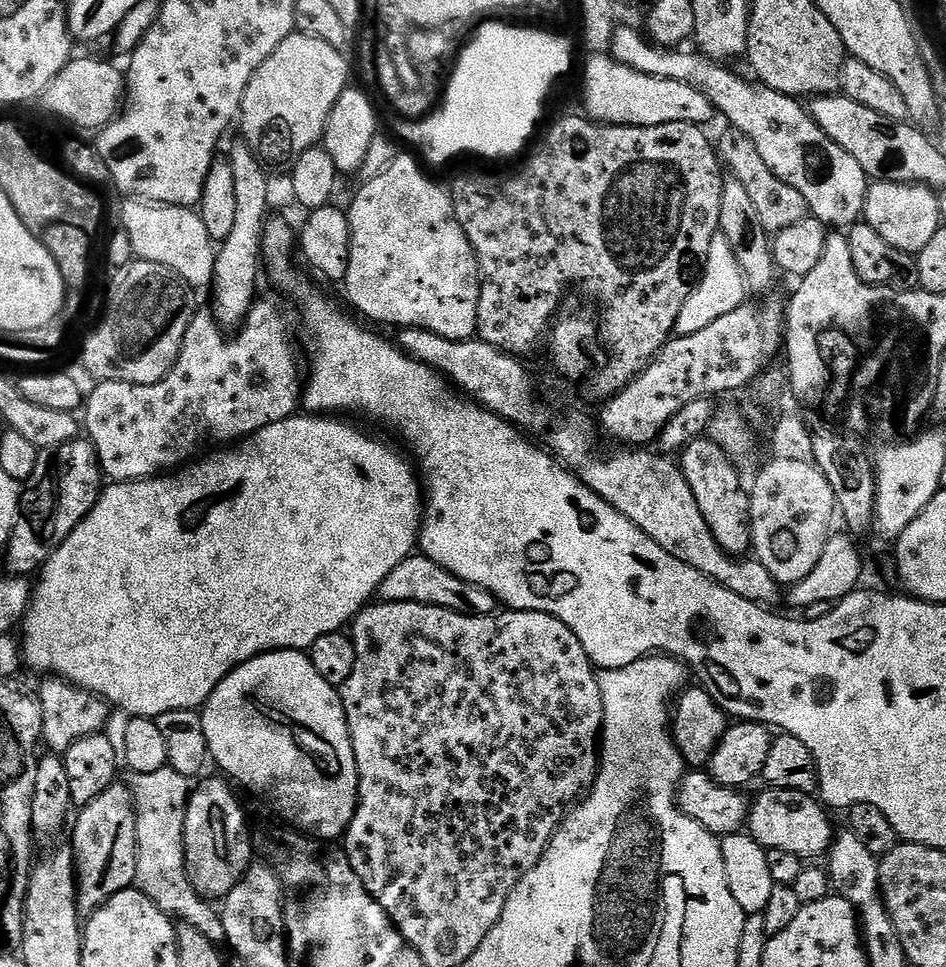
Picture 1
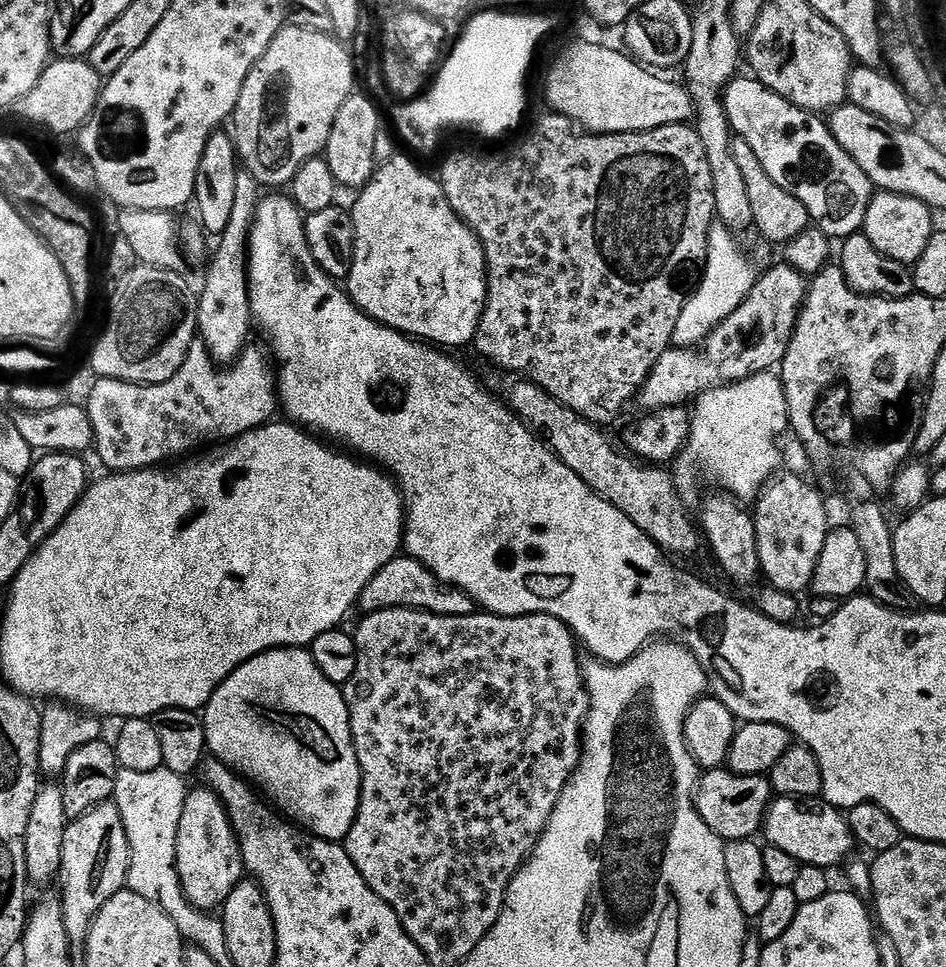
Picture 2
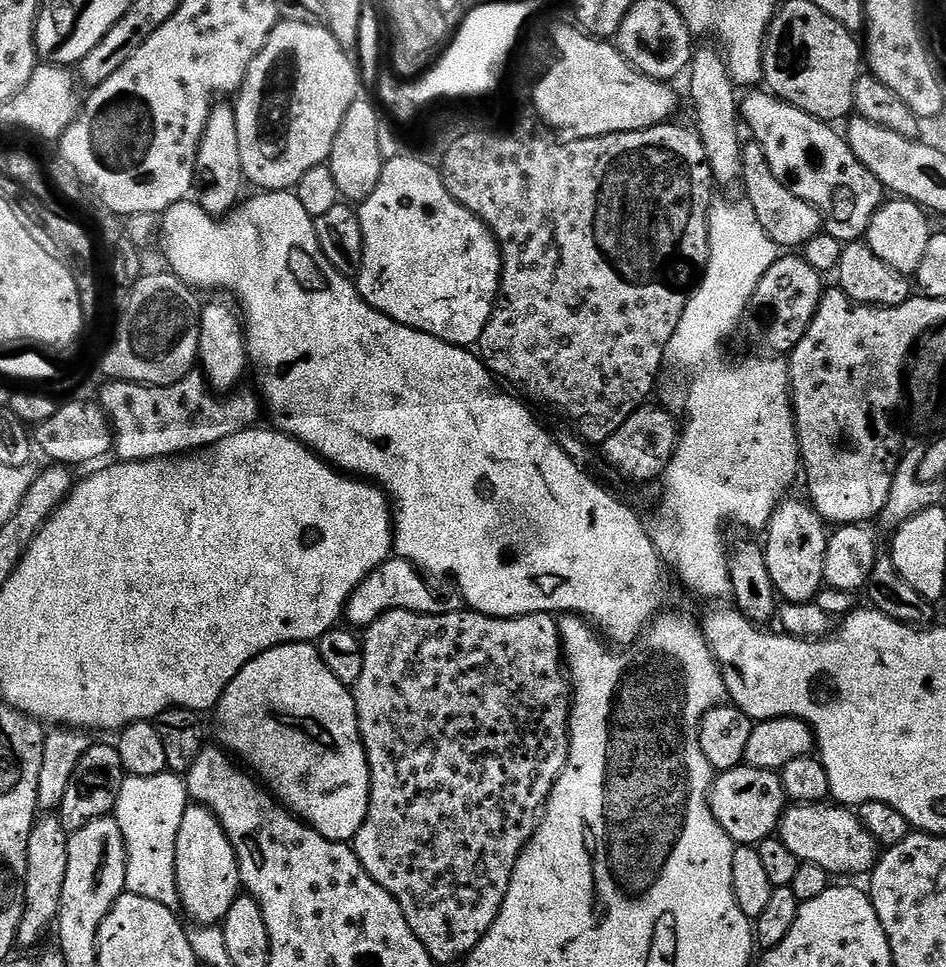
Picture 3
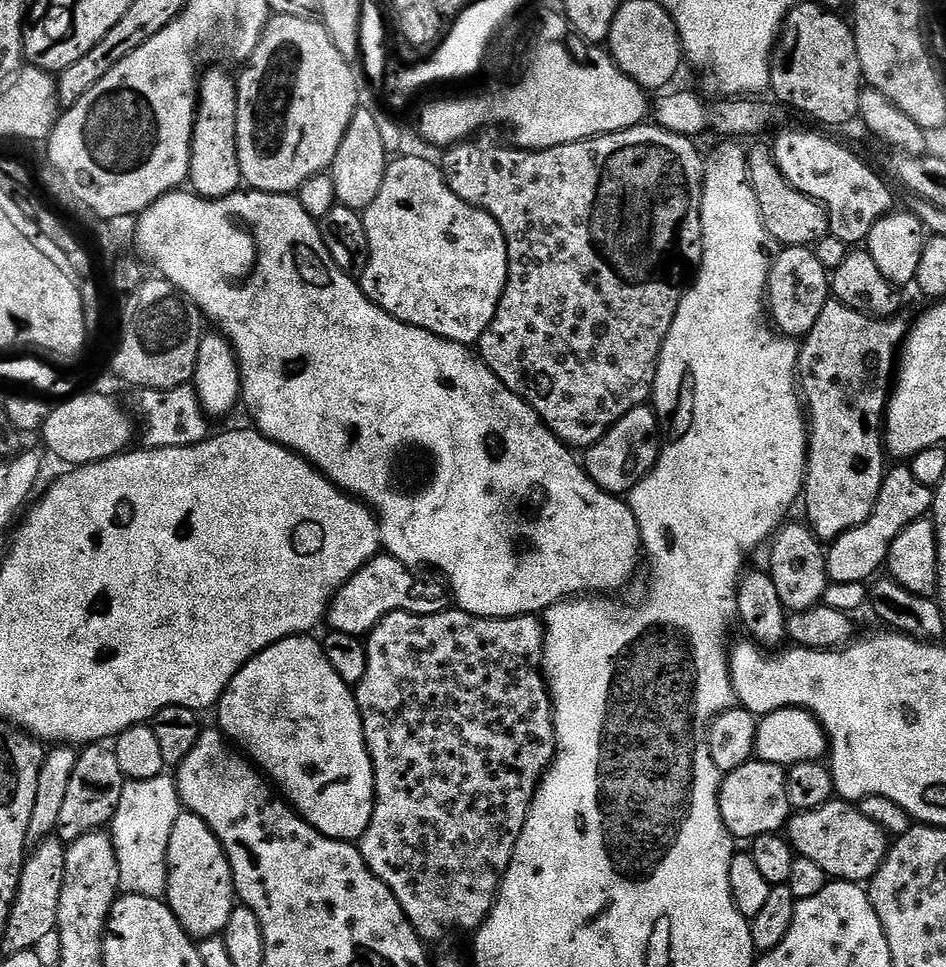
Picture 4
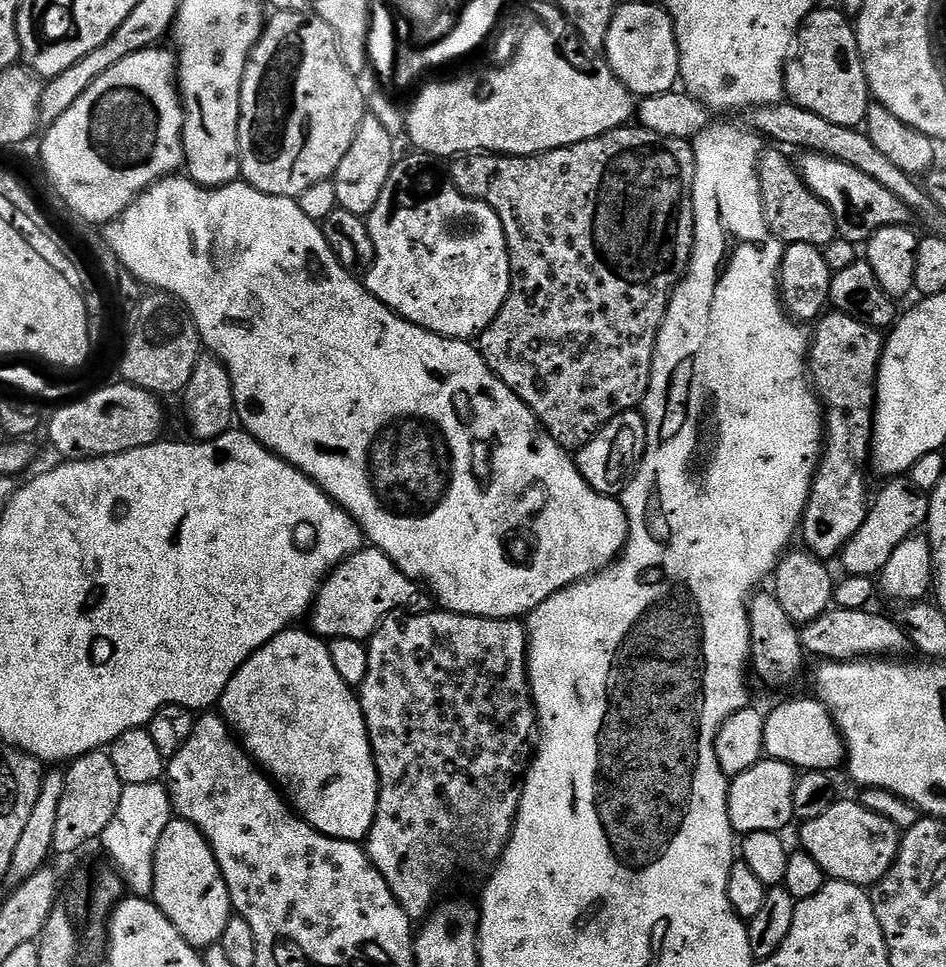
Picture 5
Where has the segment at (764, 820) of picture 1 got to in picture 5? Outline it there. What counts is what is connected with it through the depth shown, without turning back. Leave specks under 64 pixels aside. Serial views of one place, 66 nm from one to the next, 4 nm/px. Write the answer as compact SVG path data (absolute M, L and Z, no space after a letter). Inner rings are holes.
M837 799L836 803L826 810L826 814L801 823L800 844L803 851L809 852L822 866L825 877L833 880L845 880L861 886L875 886L892 868L900 849L901 829L894 826L882 814L866 810L855 799Z

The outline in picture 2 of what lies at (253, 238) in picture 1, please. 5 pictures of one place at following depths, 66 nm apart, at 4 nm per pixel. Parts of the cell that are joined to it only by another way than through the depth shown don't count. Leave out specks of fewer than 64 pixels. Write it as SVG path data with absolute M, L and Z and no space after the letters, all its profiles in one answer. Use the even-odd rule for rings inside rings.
M241 170L238 182L235 183L230 223L218 238L217 244L220 245L208 264L208 277L204 280L204 289L201 287L198 292L198 334L217 366L233 364L244 353L245 348L249 347L248 335L251 334L252 328L254 332L248 289L248 239L261 199L260 183L248 172Z

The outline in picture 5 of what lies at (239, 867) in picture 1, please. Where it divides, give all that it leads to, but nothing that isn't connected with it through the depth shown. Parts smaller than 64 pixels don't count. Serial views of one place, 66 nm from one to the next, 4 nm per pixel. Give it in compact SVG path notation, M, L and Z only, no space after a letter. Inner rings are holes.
M174 818L162 830L162 839L158 841L158 850L154 854L154 890L151 899L174 922L178 934L186 938L192 948L203 950L211 944L219 944L226 922L234 915L230 890L226 878L214 858L214 850L206 838L194 826L185 820Z

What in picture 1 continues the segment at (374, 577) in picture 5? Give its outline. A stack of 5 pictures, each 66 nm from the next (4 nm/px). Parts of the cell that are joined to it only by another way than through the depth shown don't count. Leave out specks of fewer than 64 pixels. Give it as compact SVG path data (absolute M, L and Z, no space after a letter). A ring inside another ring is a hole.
M413 554L407 556L399 566L394 566L390 574L382 582L378 593L379 599L385 604L394 602L410 602L411 604L429 604L446 610L461 612L467 616L490 616L497 611L498 602L490 590L482 590L482 586L474 586L438 566L429 556Z

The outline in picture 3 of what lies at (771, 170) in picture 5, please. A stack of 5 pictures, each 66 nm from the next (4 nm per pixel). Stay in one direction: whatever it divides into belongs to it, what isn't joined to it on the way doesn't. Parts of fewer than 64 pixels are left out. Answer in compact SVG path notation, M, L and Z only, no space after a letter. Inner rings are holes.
M754 142L743 145L740 153L740 163L742 165L742 185L748 191L746 196L747 204L752 207L762 230L774 241L776 247L781 250L800 250L810 238L814 238L822 231L822 221L820 211L790 194L778 178L770 170L766 162L766 156L762 154L762 148Z

